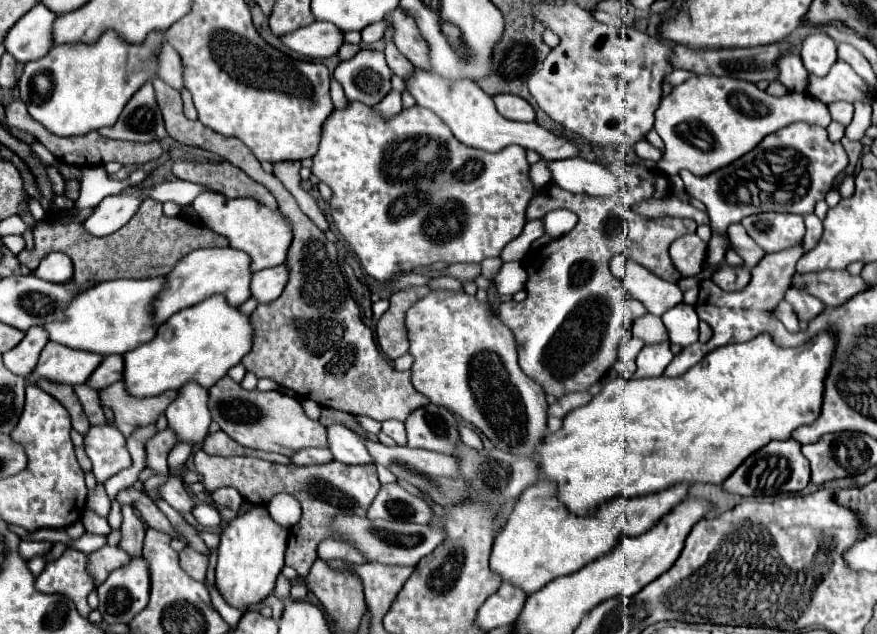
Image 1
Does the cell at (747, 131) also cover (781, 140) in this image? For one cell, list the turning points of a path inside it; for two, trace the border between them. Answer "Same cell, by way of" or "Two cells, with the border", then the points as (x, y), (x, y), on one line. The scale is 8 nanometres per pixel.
Two cells, with the border (711, 172), (730, 165), (736, 159), (740, 159), (742, 155), (746, 155), (756, 145), (759, 145), (768, 135), (792, 123), (804, 122), (827, 128)

